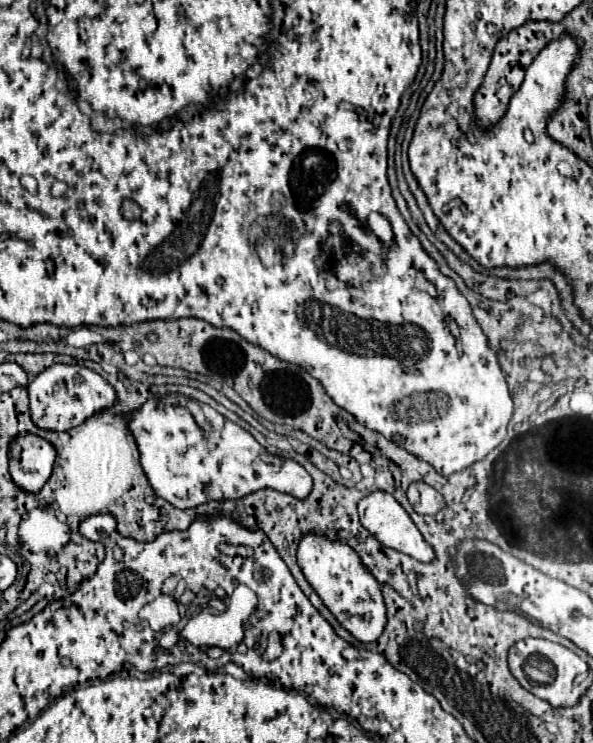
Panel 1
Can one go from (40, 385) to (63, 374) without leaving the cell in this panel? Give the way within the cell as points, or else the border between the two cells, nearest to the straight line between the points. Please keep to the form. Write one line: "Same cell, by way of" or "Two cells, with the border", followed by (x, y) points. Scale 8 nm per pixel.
Same cell, by way of (52, 377)

